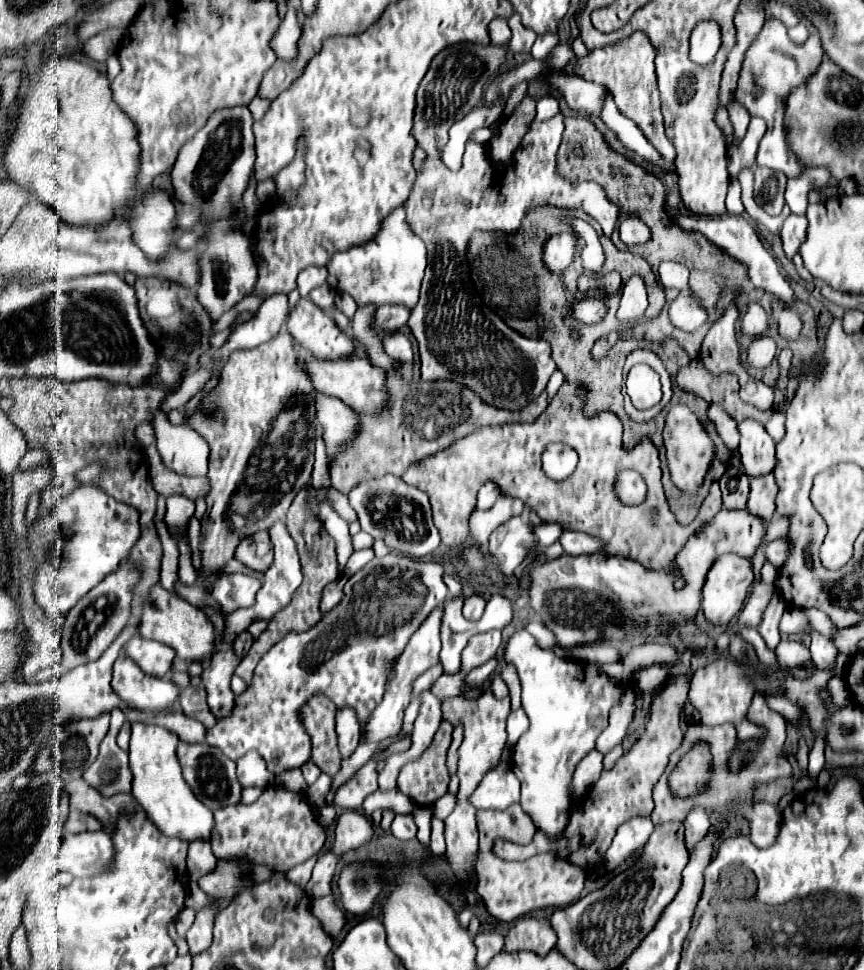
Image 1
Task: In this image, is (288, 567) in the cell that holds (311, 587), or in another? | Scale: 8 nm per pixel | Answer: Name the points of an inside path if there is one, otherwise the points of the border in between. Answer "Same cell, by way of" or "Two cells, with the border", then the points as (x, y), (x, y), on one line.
Two cells, with the border (268, 622), (277, 611), (280, 611), (291, 602), (293, 593), (299, 588), (303, 580), (298, 551), (287, 525)

